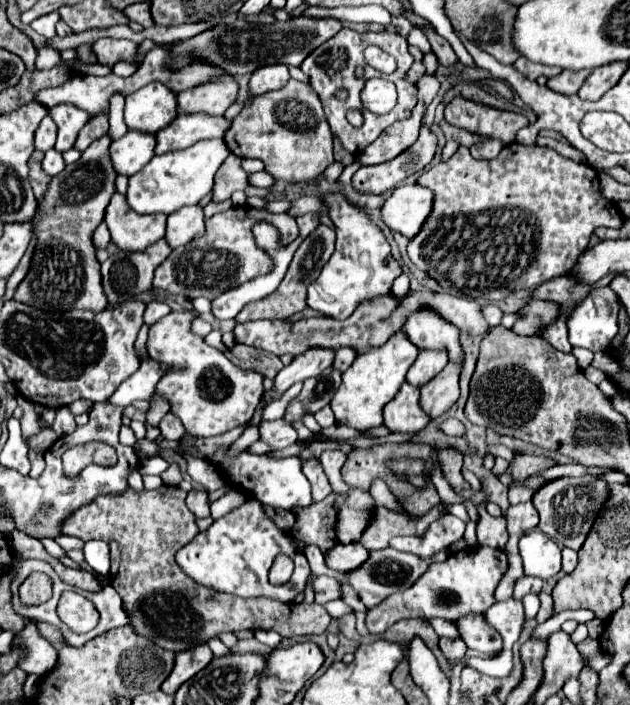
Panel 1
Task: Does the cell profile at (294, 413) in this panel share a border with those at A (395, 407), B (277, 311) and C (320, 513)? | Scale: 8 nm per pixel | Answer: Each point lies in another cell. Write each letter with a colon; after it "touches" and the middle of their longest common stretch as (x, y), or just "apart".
A: apart
B: apart
C: apart

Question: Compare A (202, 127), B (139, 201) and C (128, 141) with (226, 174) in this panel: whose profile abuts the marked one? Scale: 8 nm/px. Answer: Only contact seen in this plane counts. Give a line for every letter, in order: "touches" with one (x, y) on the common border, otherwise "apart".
A: apart
B: touches (216, 172)
C: apart

